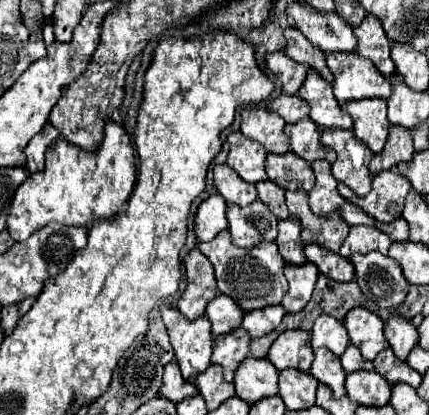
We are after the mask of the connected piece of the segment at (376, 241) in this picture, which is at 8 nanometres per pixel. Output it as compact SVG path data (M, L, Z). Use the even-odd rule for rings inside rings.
M350 227L350 235L342 243L340 255L342 257L350 257L354 253L366 255L370 251L388 253L390 245L392 245L392 239L376 227Z

